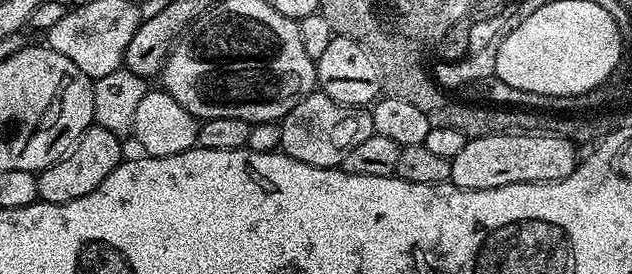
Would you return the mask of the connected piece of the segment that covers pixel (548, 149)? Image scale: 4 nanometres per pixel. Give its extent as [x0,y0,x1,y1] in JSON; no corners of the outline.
[449,134,580,190]

